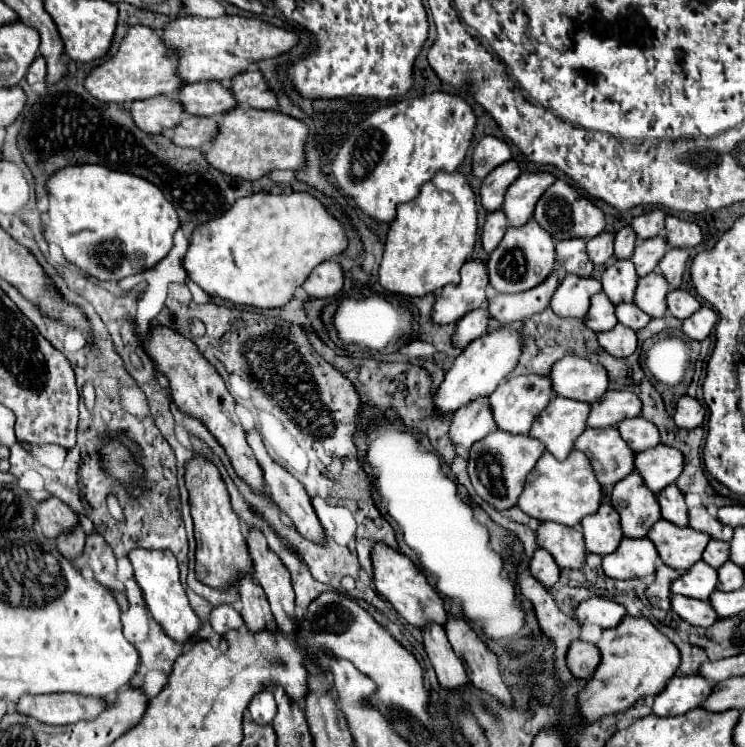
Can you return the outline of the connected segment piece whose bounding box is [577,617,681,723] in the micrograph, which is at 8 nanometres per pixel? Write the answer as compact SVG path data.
M625 617L615 629L603 631L597 647L601 651L601 663L577 695L579 713L587 723L627 711L639 697L657 695L673 677L681 661L677 647L643 617Z

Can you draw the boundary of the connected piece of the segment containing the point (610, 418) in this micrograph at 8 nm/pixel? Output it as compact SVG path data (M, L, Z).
M607 391L601 399L591 403L589 427L613 427L627 417L641 415L641 399L631 391Z

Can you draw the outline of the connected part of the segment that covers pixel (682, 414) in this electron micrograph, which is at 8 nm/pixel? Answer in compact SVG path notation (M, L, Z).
M683 395L679 399L679 403L677 403L677 413L673 415L673 419L683 429L695 429L695 427L703 425L705 409L703 409L703 405L695 397Z

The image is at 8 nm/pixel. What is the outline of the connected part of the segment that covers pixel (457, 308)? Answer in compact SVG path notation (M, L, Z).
M469 259L461 267L461 281L445 285L433 305L433 323L447 325L459 321L471 309L487 303L485 289L489 285L487 263L481 259Z

